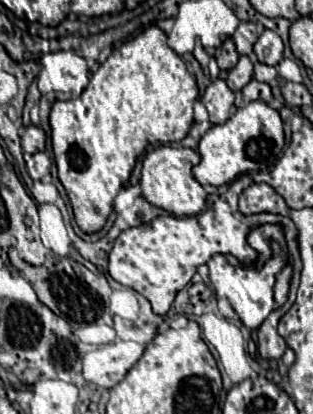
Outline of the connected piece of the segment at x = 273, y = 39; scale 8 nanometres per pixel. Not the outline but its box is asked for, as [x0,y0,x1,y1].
[255,29,283,65]

